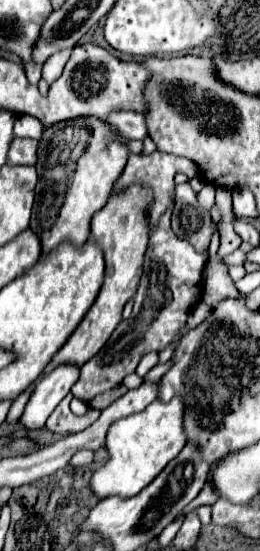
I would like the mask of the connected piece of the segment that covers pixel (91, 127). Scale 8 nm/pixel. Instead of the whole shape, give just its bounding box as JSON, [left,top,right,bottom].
[30,116,130,254]

